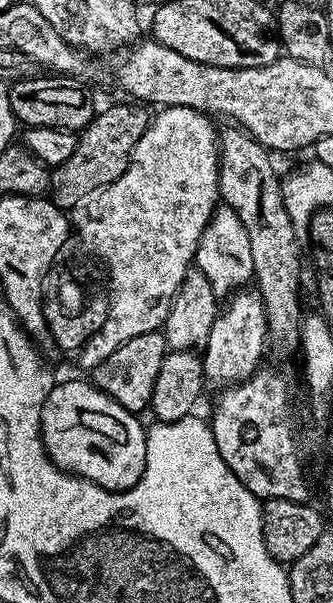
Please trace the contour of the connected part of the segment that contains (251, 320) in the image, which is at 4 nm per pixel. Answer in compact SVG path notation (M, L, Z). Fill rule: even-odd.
M243 287L231 294L219 310L202 349L202 374L205 384L209 388L212 386L223 389L246 381L261 366L260 359L268 338L267 313L258 291L252 287Z

